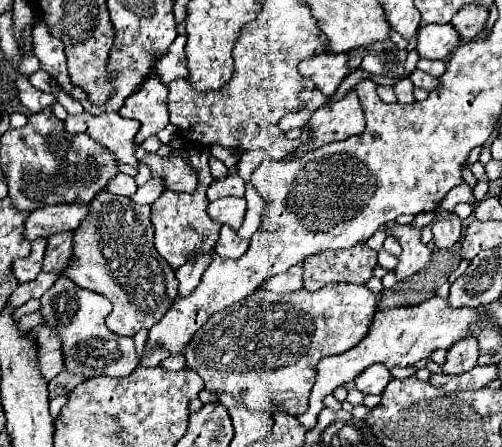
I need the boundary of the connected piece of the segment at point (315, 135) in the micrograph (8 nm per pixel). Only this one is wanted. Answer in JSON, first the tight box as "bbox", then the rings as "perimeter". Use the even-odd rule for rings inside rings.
{"bbox":[284,91,364,159],"perimeter":[[[348,91],[344,99],[336,103],[316,109],[308,121],[308,127],[310,139],[294,151],[290,151],[284,159],[296,159],[326,143],[344,141],[350,135],[354,135],[354,131],[364,131],[364,113],[354,91]]]}

